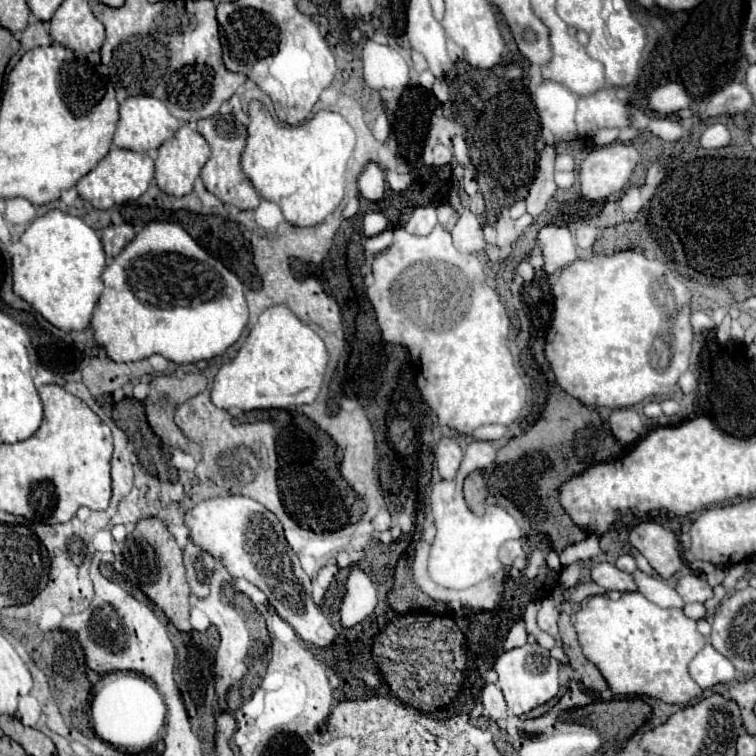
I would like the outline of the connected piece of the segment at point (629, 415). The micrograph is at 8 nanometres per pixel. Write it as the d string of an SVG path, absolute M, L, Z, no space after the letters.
M630 408L614 410L610 414L610 428L612 428L612 434L618 438L618 442L624 446L638 442L646 434L646 424L642 416Z

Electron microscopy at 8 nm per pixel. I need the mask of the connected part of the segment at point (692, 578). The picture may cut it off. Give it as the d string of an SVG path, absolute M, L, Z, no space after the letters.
M684 572L676 580L676 592L684 602L704 602L712 596L712 588L696 574Z

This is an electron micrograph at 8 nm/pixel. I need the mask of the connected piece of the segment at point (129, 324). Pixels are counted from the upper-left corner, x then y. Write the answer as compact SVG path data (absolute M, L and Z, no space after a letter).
M150 222L102 276L106 288L92 318L94 338L114 362L160 354L176 364L210 360L230 348L248 324L242 282L172 222Z

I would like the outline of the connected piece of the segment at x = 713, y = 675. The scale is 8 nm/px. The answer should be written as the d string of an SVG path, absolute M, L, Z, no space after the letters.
M706 644L690 662L690 676L700 688L712 688L718 682L732 682L736 668L726 656L716 652L712 644Z

